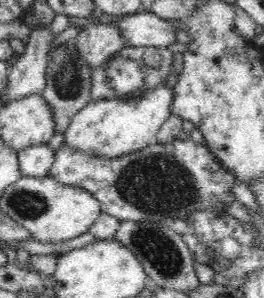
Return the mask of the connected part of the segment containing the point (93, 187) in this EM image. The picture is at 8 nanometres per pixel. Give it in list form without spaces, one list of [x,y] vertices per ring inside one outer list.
[[[176,141],[170,144],[152,144],[142,148],[141,151],[129,155],[114,157],[112,160],[103,160],[95,153],[78,152],[62,144],[55,152],[54,163],[48,169],[52,179],[63,184],[78,185],[91,192],[100,202],[101,212],[116,217],[118,220],[160,222],[168,217],[176,220],[178,217],[190,217],[197,210],[216,209],[222,211],[222,203],[234,201],[230,187],[236,183],[236,174],[228,171],[218,160],[212,156],[210,149],[204,143],[195,145],[192,141]]]

